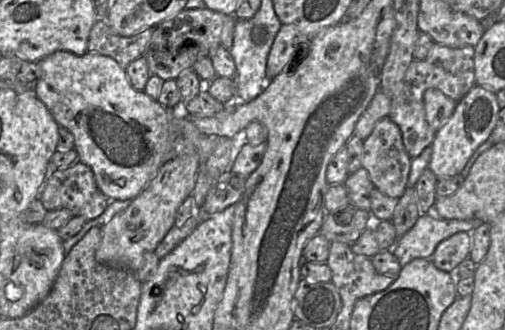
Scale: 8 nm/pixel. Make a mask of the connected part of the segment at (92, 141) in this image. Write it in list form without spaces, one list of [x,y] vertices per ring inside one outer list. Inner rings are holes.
[[[59,50],[37,63],[41,76],[35,84],[36,96],[46,105],[58,125],[73,134],[78,161],[92,169],[97,187],[110,201],[136,198],[158,169],[177,155],[196,154],[203,164],[219,145],[219,139],[231,139],[202,133],[186,118],[189,112],[182,99],[174,107],[164,107],[143,91],[134,89],[126,71],[109,56],[97,52],[79,56]]]

